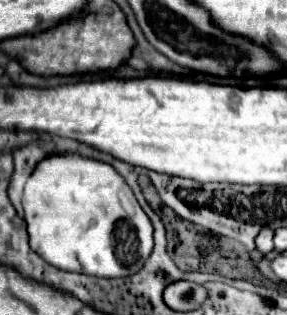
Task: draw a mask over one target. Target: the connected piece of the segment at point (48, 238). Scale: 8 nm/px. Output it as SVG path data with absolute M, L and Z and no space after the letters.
M55 154L39 162L33 176L29 176L23 194L25 222L29 230L31 248L51 266L67 272L83 272L97 278L125 278L143 268L153 252L153 226L139 206L133 190L105 162L83 158L77 154Z

